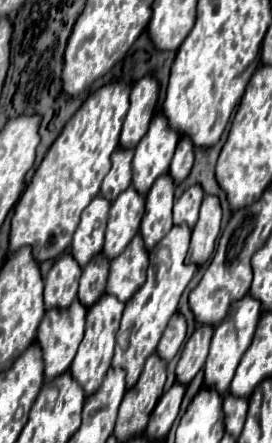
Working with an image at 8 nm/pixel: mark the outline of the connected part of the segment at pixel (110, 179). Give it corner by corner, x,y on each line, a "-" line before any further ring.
118,148
112,154
112,168
106,174
102,182
102,190
100,190
100,194
106,200
114,202
114,198
118,198
118,194
132,184
132,156
134,152
124,148

